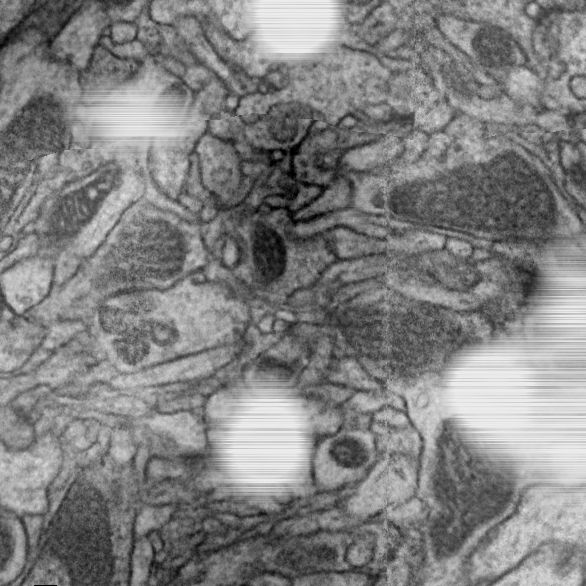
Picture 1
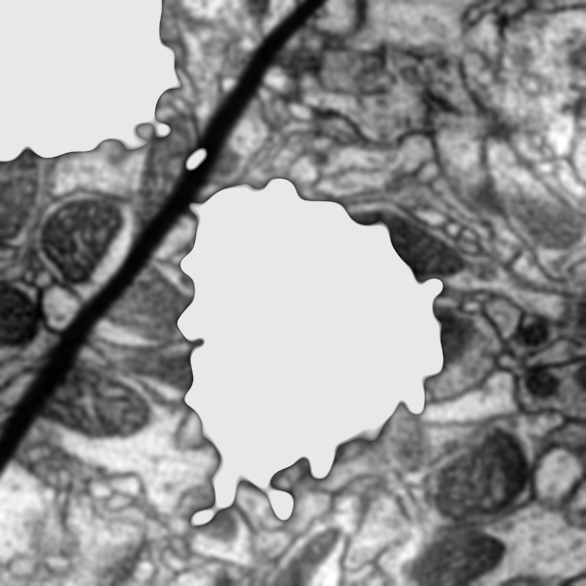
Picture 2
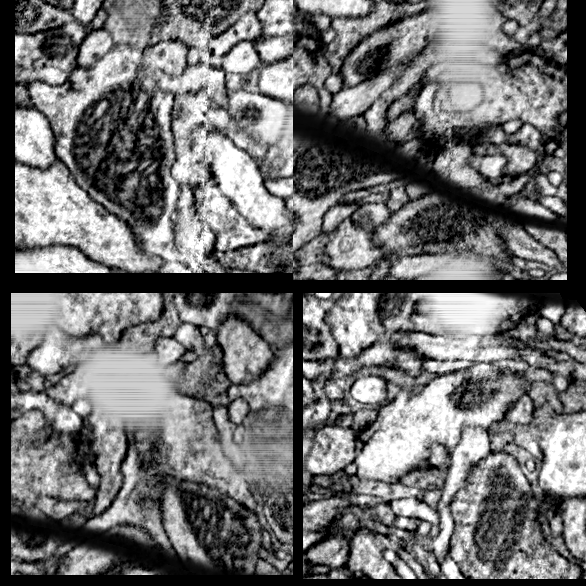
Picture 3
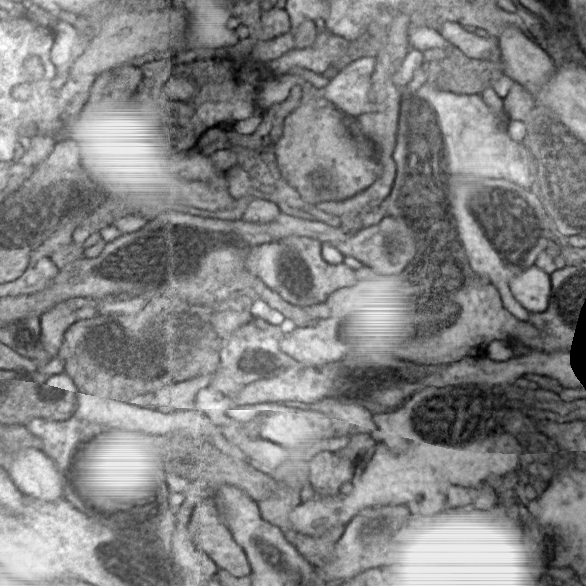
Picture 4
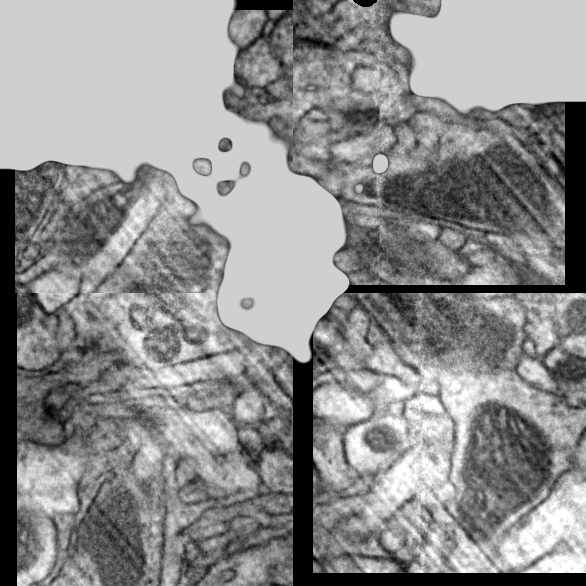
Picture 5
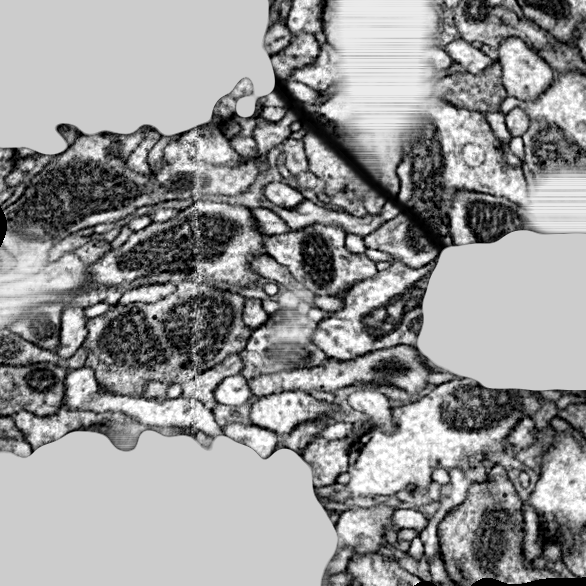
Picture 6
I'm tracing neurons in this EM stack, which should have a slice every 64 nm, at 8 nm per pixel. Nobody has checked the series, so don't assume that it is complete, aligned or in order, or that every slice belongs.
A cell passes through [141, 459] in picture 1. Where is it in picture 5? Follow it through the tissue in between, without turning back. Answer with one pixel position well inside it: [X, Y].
[178, 515]

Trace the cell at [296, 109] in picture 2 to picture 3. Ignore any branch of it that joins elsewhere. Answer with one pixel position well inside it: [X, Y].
[528, 136]

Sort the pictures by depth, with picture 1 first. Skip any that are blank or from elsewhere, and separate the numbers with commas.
1, 5, 3, 6, 4, 2

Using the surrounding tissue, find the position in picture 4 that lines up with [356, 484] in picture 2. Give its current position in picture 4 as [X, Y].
[235, 493]

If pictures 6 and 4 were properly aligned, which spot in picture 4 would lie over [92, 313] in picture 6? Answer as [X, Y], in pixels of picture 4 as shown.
[70, 319]

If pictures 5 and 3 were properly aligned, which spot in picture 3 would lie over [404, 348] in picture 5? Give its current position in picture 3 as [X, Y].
[227, 11]

